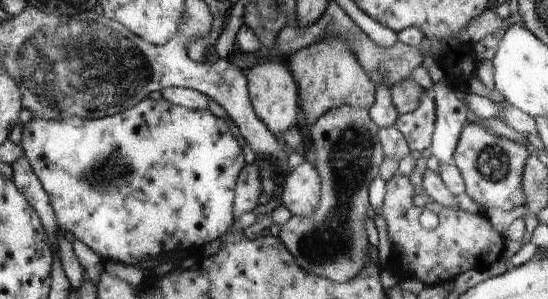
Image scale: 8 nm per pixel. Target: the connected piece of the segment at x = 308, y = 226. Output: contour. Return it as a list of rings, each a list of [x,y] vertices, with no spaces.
[[[351,105],[328,111],[311,125],[310,133],[317,157],[315,168],[321,181],[319,206],[308,217],[292,216],[281,226],[279,238],[307,272],[344,283],[354,279],[368,263],[368,239],[362,227],[362,217],[368,207],[368,187],[374,177],[378,177],[378,167],[384,159],[381,139],[378,139],[378,126],[370,117],[369,110]]]

